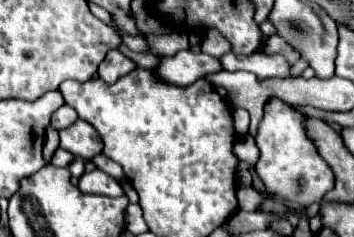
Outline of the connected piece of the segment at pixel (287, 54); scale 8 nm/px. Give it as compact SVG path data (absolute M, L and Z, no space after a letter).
M268 36L264 38L264 44L260 48L264 54L282 54L290 64L294 64L298 60L298 54L294 54L294 50L290 50L290 46L286 46L282 42L282 38L278 36Z

